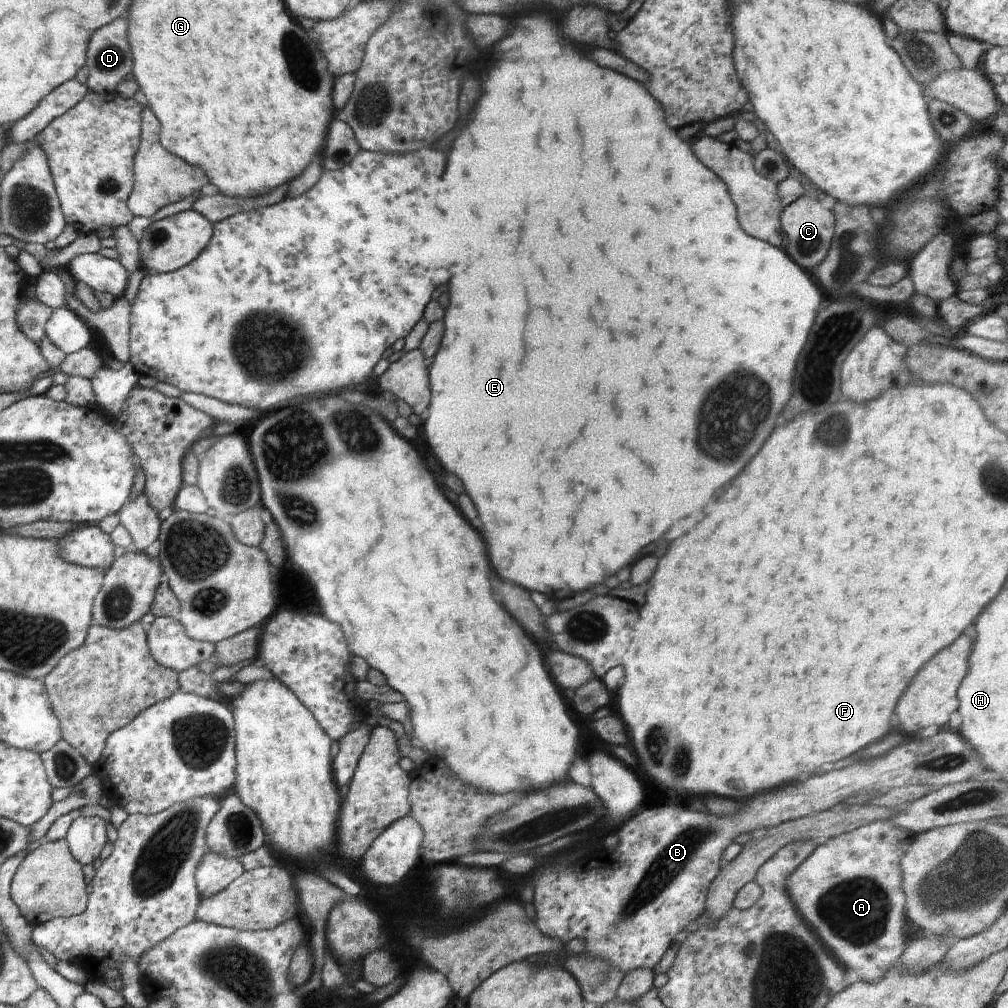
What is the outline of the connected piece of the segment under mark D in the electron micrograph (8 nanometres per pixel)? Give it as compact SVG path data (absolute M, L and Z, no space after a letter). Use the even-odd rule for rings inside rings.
M126 18L114 20L106 28L98 30L98 36L90 40L86 55L88 66L87 88L95 93L115 92L116 86L133 70L132 54L126 40Z

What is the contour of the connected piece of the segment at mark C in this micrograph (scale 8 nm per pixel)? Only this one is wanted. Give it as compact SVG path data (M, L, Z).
M802 195L793 203L783 207L780 215L781 230L784 234L784 251L808 273L813 273L826 258L835 229L835 216L830 209L823 207L818 200Z

